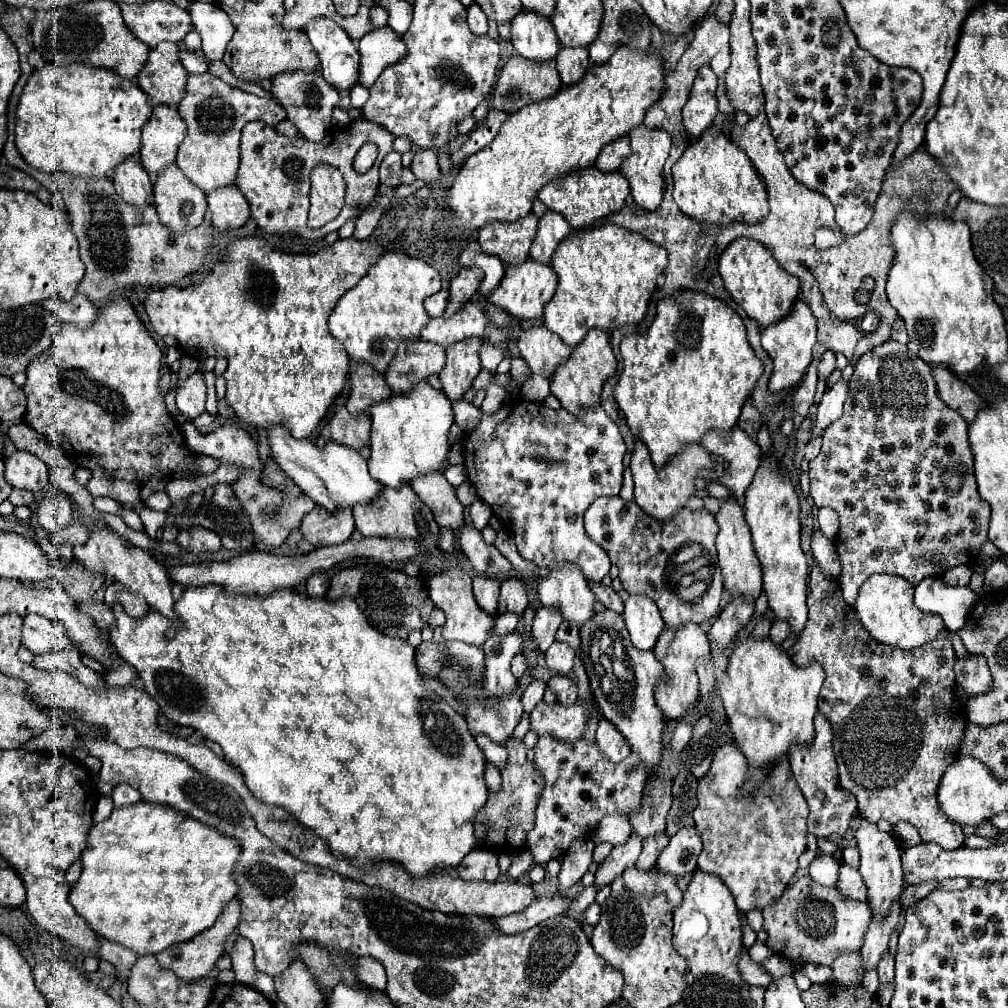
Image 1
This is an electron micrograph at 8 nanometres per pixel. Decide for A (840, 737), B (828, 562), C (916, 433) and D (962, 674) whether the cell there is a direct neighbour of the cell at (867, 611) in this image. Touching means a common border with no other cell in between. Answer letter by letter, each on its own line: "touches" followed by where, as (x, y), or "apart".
A: touches (888, 644)
B: apart
C: touches (882, 573)
D: apart

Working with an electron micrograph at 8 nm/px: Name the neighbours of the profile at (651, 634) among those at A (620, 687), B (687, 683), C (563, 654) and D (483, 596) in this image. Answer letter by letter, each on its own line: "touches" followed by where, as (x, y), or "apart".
A: touches (630, 637)
B: touches (657, 637)
C: apart
D: apart

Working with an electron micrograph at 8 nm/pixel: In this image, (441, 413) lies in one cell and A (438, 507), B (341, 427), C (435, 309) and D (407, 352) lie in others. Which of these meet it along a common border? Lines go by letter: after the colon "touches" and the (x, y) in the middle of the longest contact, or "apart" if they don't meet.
A: touches (424, 474)
B: touches (370, 428)
C: apart
D: touches (410, 388)

